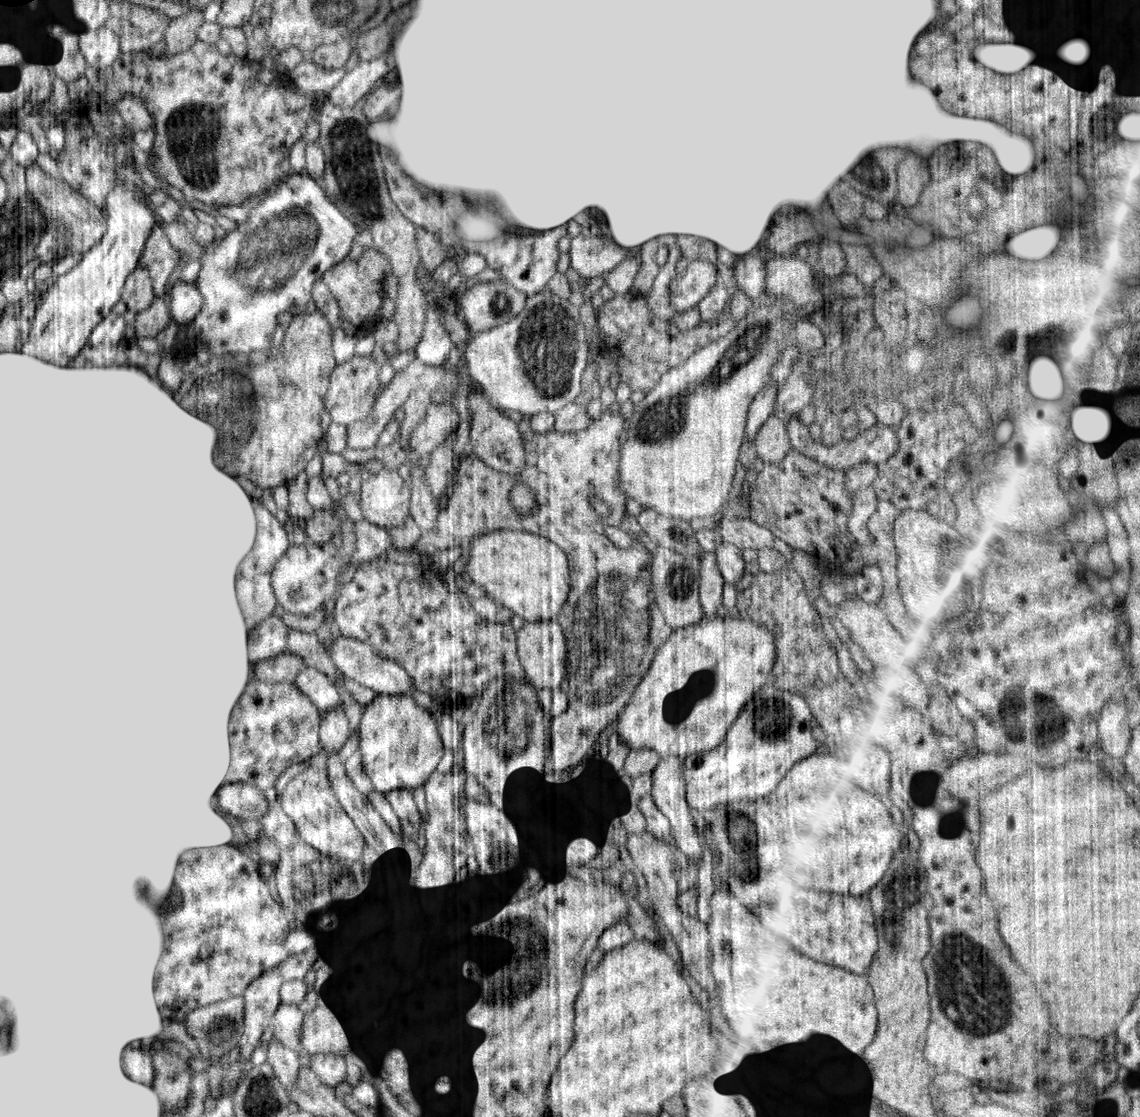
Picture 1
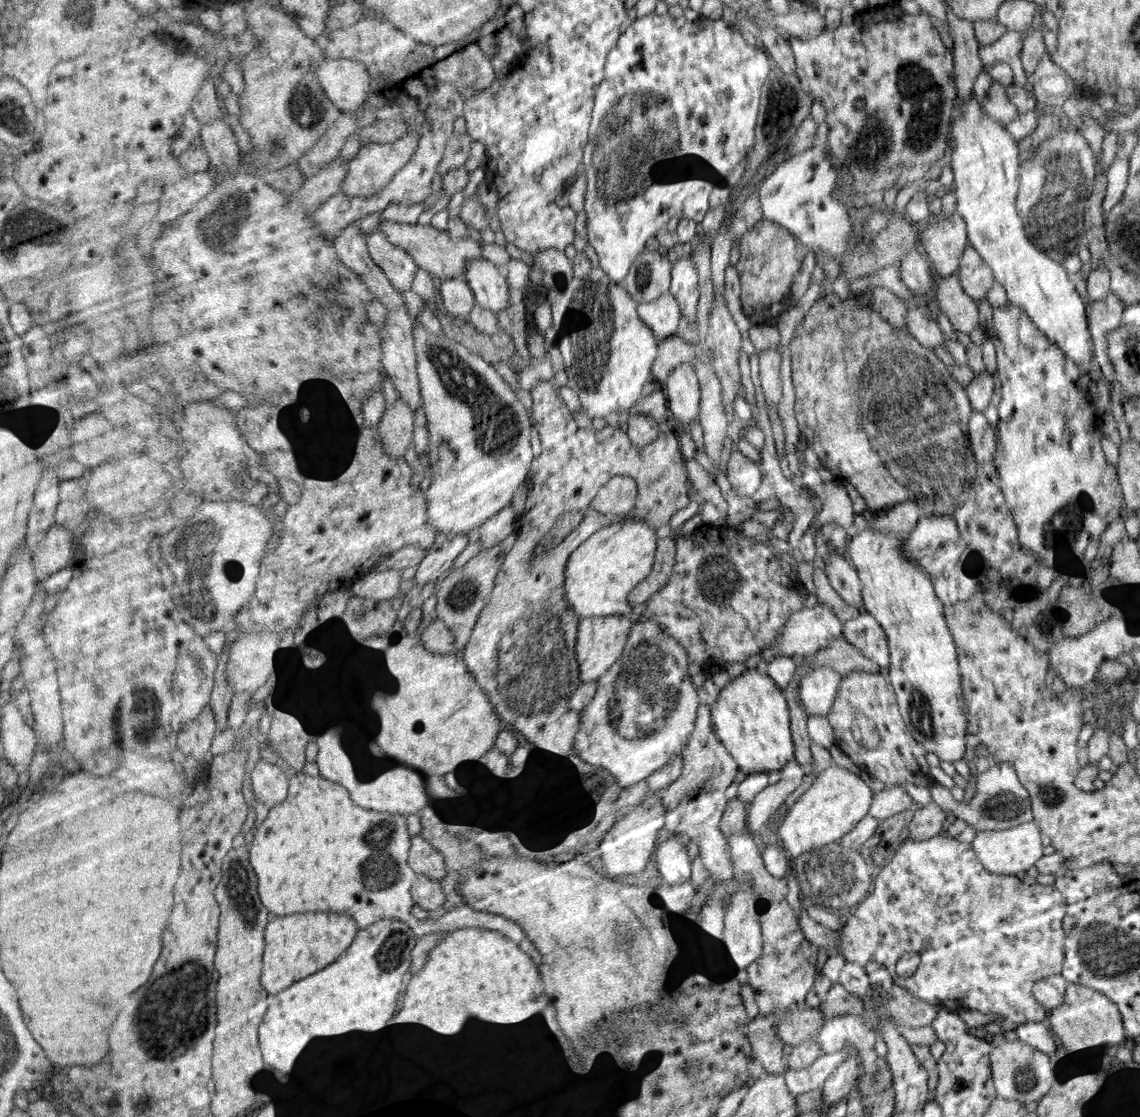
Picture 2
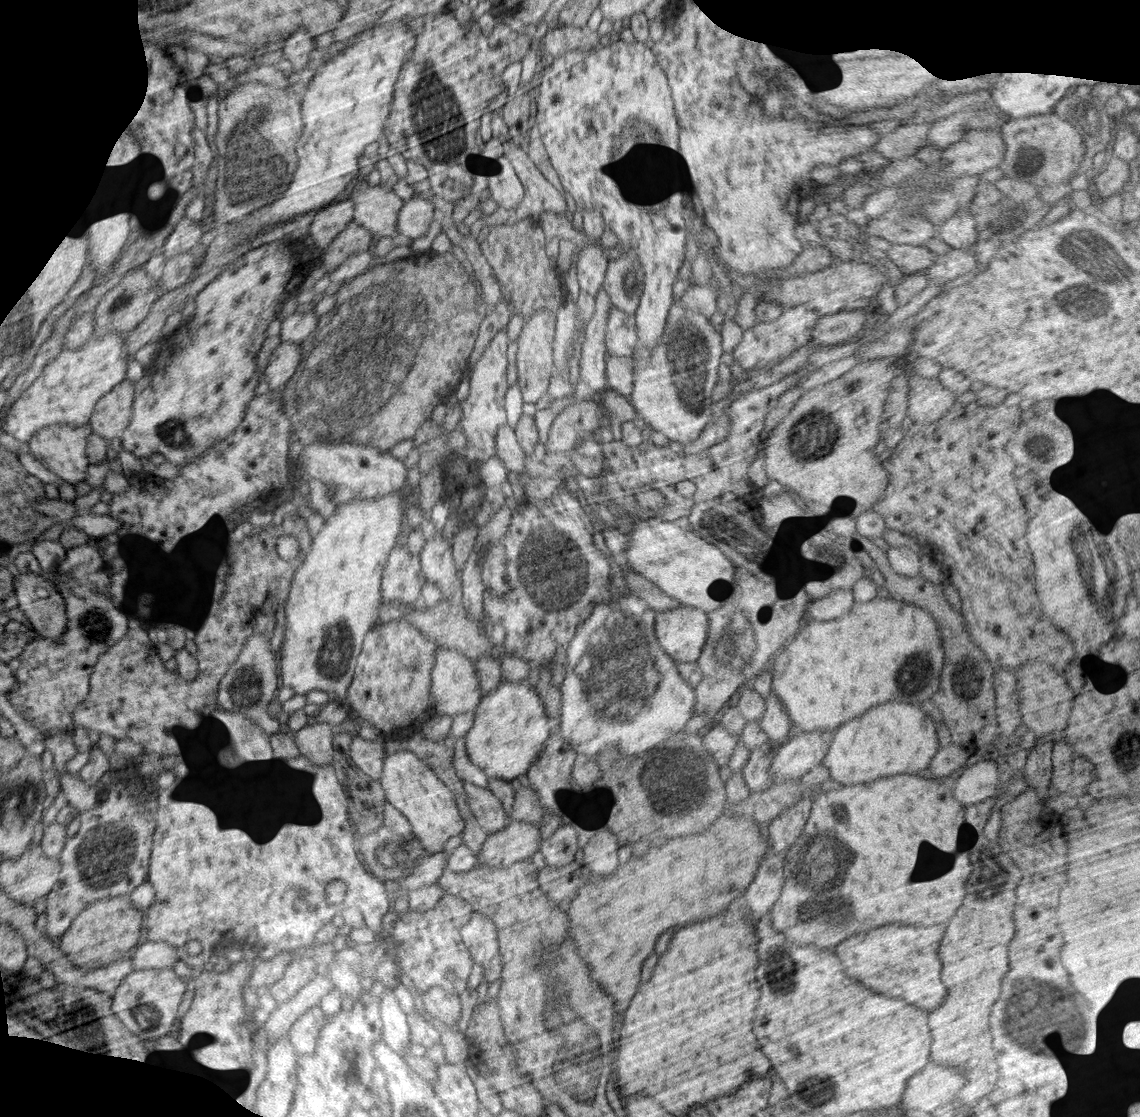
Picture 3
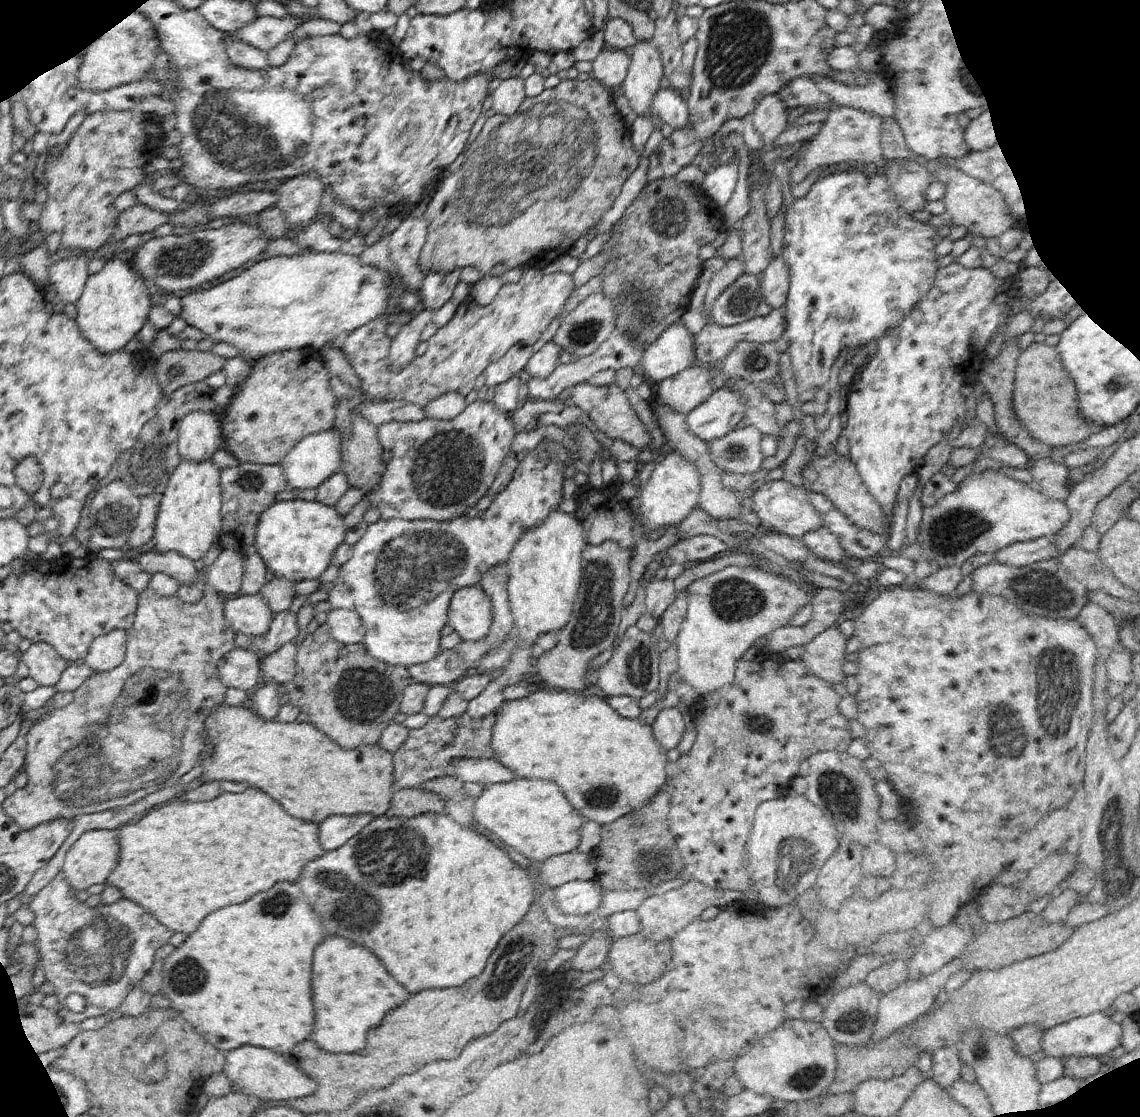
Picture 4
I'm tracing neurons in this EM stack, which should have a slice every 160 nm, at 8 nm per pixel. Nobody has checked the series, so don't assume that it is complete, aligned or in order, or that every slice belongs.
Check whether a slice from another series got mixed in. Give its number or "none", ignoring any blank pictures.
none

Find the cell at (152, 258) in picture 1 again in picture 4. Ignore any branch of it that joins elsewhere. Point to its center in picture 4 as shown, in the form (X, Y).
(644, 72)

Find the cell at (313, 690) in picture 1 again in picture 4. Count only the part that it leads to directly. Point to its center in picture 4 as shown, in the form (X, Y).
(313, 460)

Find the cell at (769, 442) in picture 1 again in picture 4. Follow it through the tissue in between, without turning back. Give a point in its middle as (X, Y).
(822, 656)

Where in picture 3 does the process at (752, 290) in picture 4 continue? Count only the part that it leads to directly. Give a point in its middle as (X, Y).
(590, 266)

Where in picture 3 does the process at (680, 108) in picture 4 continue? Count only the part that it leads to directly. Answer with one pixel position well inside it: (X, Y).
(415, 217)

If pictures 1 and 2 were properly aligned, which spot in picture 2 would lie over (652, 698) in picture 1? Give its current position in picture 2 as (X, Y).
(475, 720)

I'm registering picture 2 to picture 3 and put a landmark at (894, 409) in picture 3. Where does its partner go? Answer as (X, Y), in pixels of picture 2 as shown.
(421, 414)

